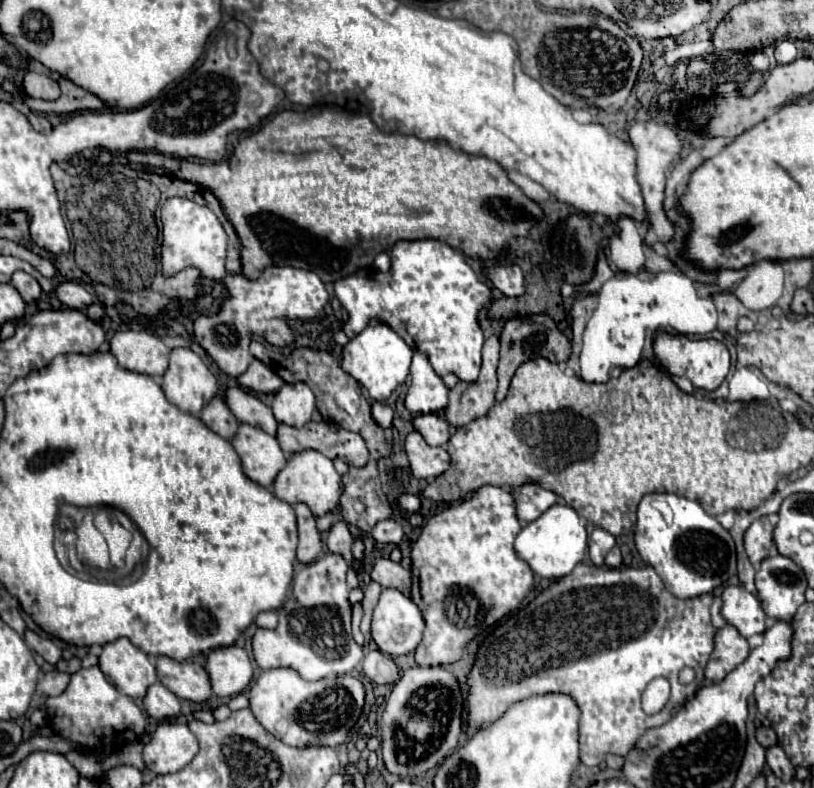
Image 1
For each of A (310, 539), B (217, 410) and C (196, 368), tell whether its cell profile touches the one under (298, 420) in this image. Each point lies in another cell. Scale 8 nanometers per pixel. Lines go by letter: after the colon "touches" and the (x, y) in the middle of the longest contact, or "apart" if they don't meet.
A: apart
B: apart
C: apart

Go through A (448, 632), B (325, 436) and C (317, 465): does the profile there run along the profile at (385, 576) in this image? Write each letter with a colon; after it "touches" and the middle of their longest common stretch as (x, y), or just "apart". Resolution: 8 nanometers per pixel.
A: touches (411, 582)
B: apart
C: apart

